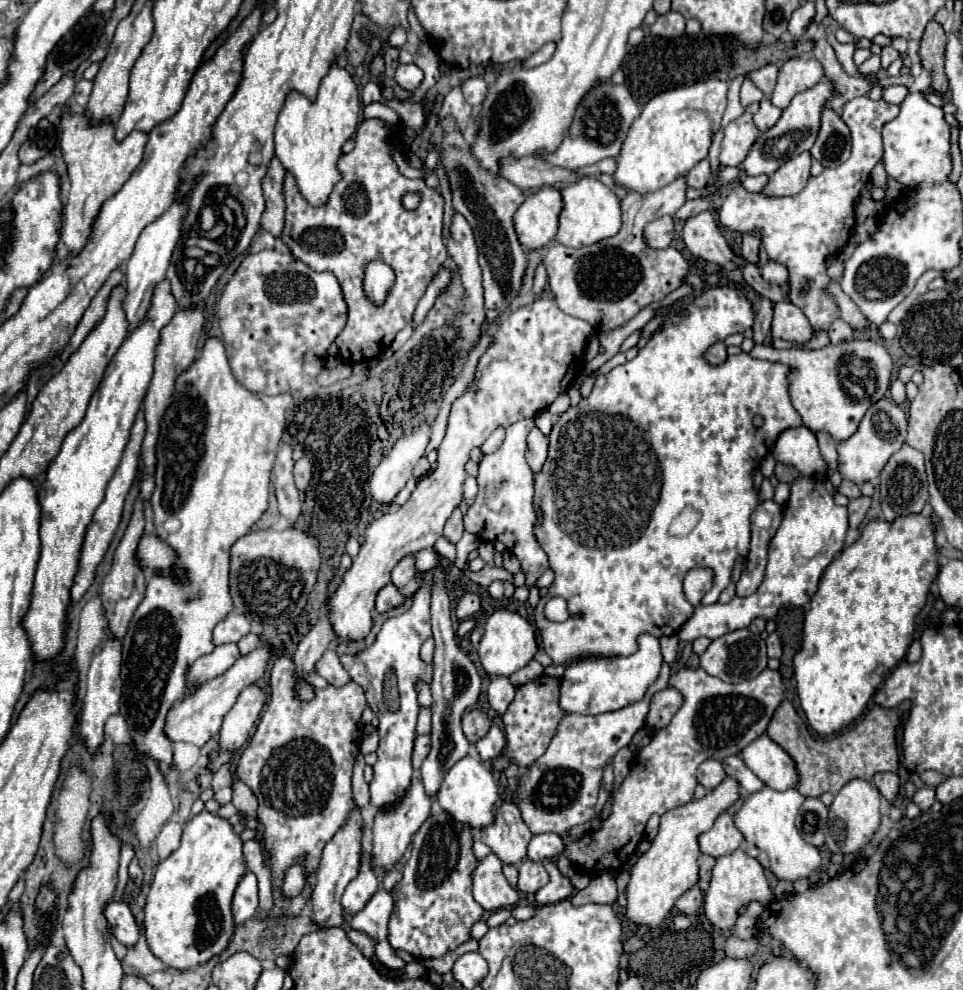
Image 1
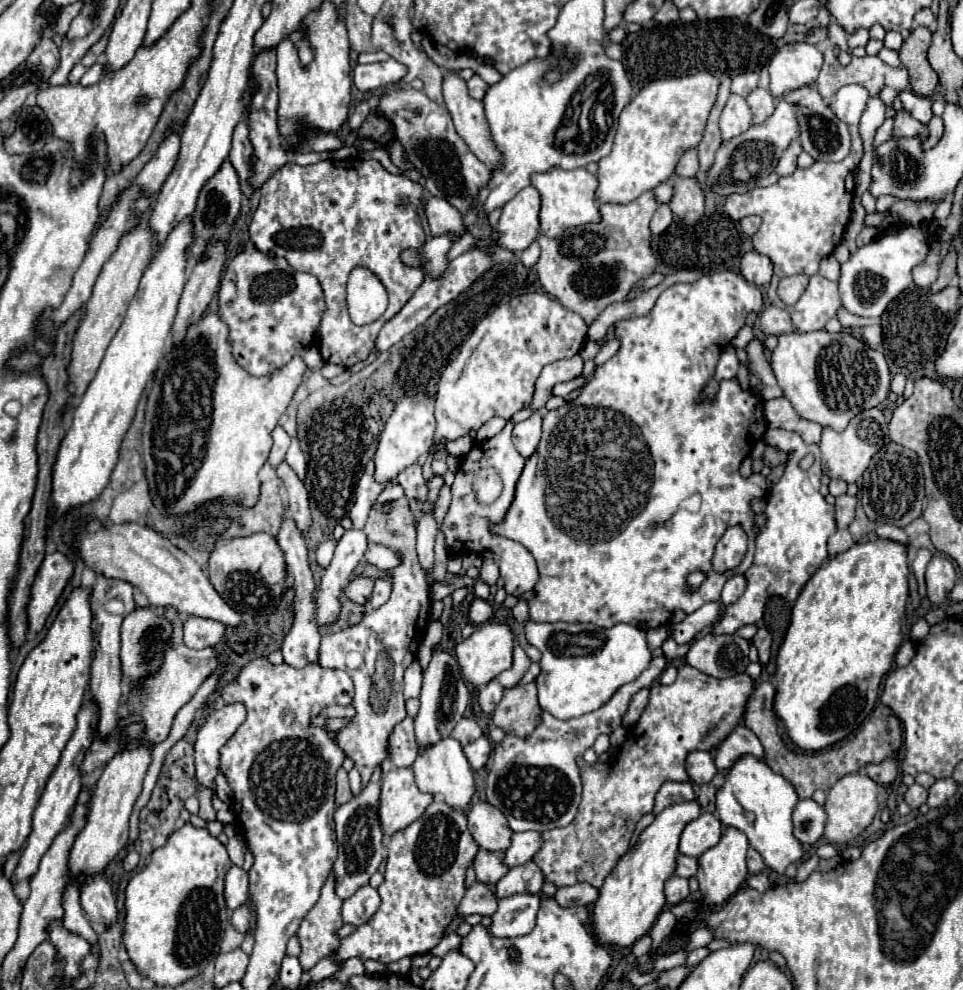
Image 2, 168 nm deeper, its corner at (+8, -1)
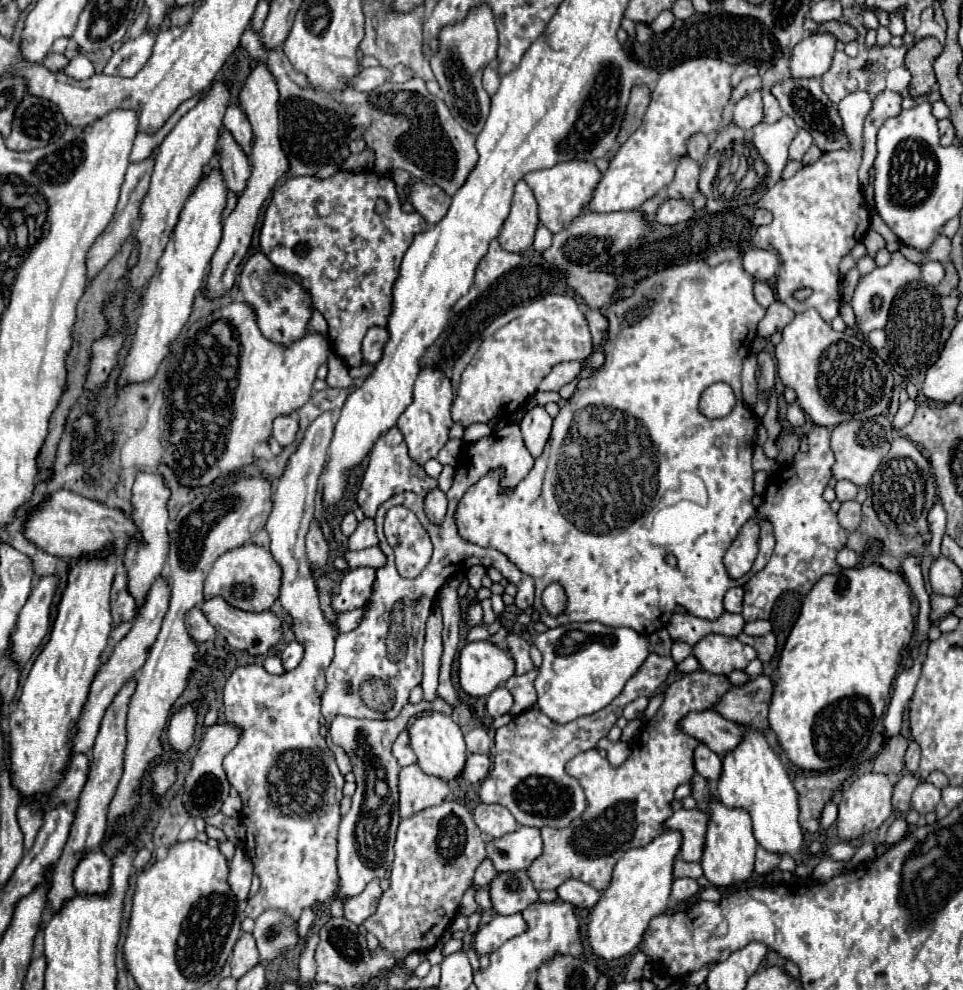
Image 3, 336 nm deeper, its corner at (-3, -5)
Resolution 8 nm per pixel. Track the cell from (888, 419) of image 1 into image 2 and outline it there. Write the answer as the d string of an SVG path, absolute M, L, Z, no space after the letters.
M869 409L869 411L861 411L859 415L855 415L851 419L851 423L847 425L845 431L835 433L833 429L823 429L823 437L821 437L821 463L823 463L823 471L829 477L835 479L843 479L845 483L857 483L861 479L861 475L865 473L871 457L883 447L887 445L889 439L889 429L887 429L887 419L881 413L881 409Z

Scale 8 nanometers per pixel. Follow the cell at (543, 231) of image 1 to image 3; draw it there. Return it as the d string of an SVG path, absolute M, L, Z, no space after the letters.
M518 181L514 187L510 213L498 235L500 247L504 251L524 253L528 247L532 247L536 225L538 225L538 205L532 195L532 189L524 181Z

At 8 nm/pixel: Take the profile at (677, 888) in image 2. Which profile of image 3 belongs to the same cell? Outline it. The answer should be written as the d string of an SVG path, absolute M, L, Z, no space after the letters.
M674 879L674 883L672 883L672 897L676 901L686 901L686 899L694 897L698 891L700 891L700 887L694 879Z

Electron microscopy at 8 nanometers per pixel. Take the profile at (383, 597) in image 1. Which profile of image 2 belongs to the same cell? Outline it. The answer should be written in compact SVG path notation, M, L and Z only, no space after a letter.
M357 577L345 589L345 595L353 603L359 603L359 605L365 605L365 601L369 601L369 593L373 593L373 579L371 577Z

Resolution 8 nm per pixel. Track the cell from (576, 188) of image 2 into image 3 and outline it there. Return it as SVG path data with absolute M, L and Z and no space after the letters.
M572 159L572 161L556 163L554 167L548 167L548 169L538 169L538 171L526 173L524 181L528 183L528 187L532 189L536 201L538 201L538 217L540 217L540 221L552 233L558 233L574 217L578 217L584 211L584 207L592 199L592 191L598 185L600 177L602 177L602 173L598 171L598 167L592 161Z

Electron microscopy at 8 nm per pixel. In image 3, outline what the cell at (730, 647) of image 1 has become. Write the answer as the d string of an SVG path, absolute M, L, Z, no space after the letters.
M710 633L694 645L694 657L700 661L704 671L728 675L730 671L744 669L752 659L756 659L756 651L750 645L740 643L736 637Z

